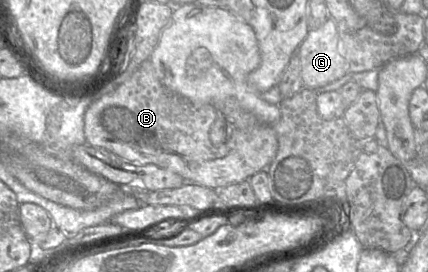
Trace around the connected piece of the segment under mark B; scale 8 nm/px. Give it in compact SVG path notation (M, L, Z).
M147 59L113 93L100 97L86 109L85 144L105 149L135 165L156 165L180 175L186 182L215 190L249 180L271 164L278 150L273 127L260 123L247 130L234 128L224 144L213 145L209 131L217 113L210 104L192 103L167 89Z

